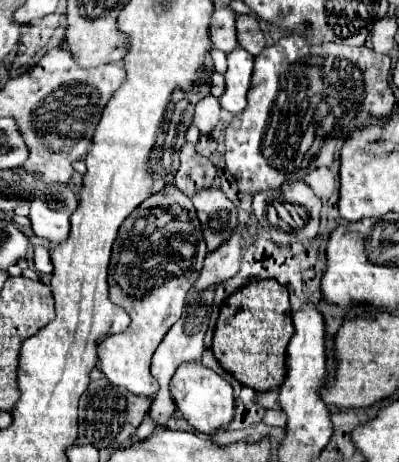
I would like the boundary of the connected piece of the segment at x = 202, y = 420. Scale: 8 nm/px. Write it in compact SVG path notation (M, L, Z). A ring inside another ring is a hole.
M190 362L188 366L180 366L174 372L170 382L170 396L176 404L176 414L188 420L188 424L204 434L214 434L234 418L234 394L232 386L218 376L216 372L208 370L200 362Z

